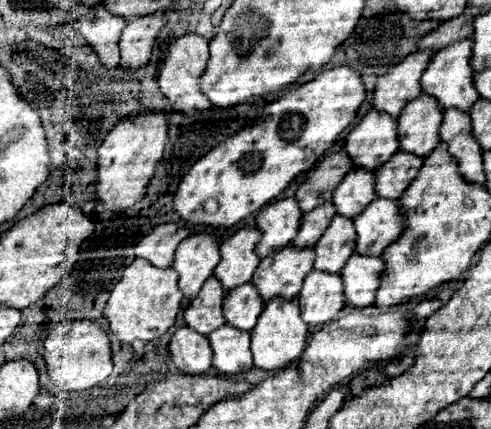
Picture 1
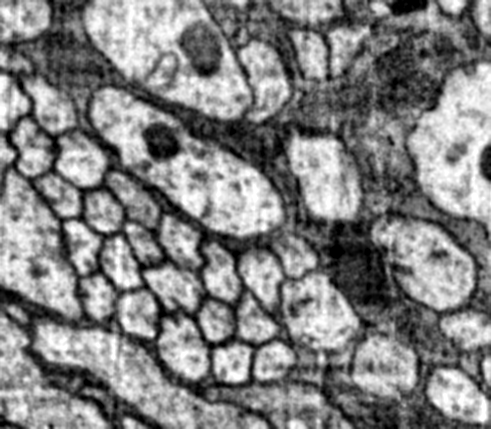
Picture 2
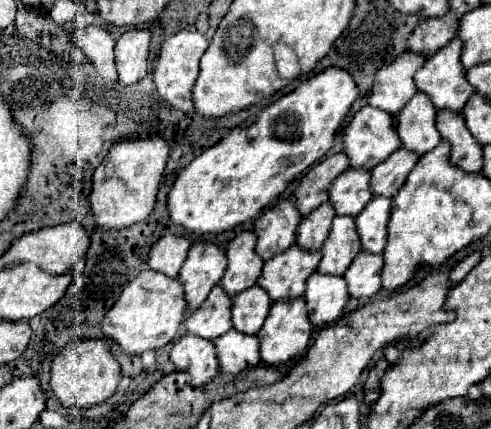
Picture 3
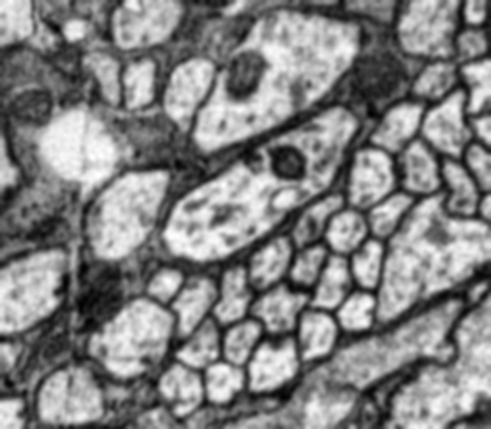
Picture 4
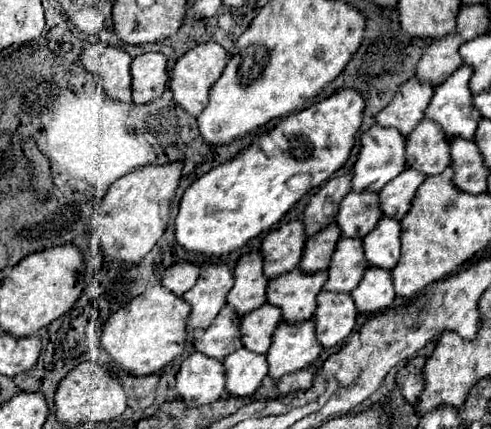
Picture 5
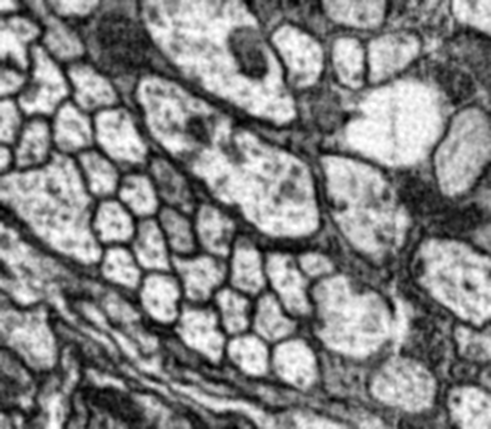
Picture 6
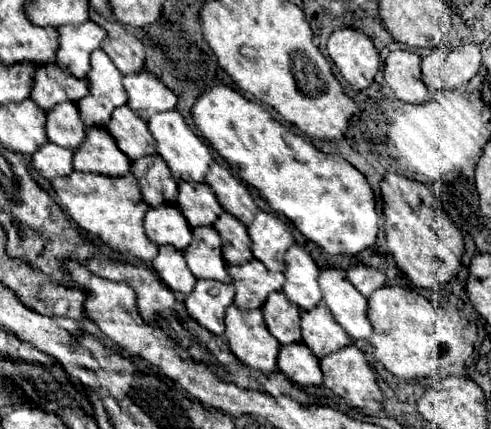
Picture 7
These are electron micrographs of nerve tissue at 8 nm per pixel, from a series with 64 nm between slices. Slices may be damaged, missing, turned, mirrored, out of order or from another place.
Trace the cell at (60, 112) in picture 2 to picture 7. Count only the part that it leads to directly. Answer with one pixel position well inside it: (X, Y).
(146, 97)

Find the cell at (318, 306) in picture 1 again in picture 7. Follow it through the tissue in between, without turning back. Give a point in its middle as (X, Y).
(206, 306)

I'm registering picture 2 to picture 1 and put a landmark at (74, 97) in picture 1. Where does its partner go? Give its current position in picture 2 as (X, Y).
(371, 99)

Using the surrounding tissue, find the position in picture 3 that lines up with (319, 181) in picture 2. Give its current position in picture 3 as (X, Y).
(139, 176)

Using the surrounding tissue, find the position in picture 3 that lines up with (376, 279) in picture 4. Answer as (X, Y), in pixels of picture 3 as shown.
(377, 242)

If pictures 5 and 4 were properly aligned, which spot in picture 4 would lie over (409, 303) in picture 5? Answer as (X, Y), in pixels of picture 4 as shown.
(388, 326)

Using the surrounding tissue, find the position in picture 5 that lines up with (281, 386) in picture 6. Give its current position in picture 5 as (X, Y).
(206, 406)

